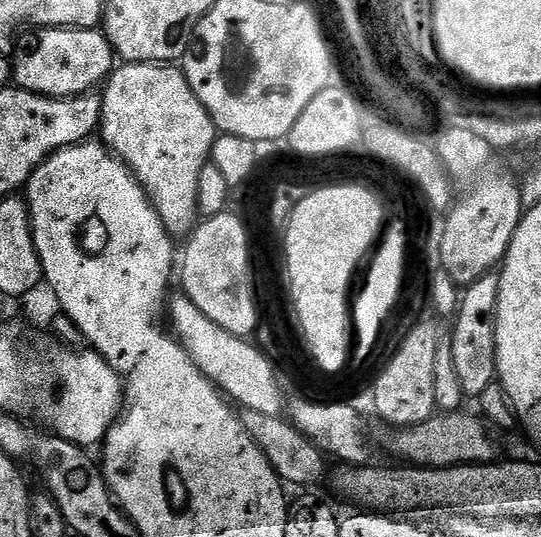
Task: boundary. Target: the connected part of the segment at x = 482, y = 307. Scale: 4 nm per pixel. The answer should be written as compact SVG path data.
M489 273L478 281L467 284L458 299L458 310L454 316L456 324L452 327L452 364L454 377L462 389L465 400L479 400L480 394L496 378L496 310L500 292L499 274Z

